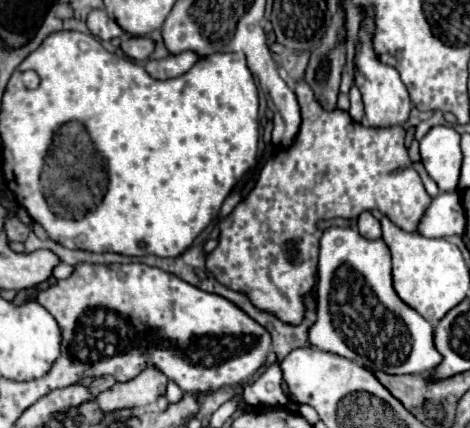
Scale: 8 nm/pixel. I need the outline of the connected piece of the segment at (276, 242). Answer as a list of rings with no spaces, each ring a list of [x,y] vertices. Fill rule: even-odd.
[[[300,82],[296,96],[302,110],[302,126],[294,146],[278,150],[262,168],[252,192],[232,210],[228,218],[220,222],[218,246],[206,256],[206,268],[216,276],[218,282],[232,290],[244,292],[254,306],[272,312],[288,324],[298,324],[304,318],[304,294],[316,284],[318,270],[318,240],[322,232],[316,222],[326,218],[354,218],[364,210],[380,210],[396,226],[406,232],[416,232],[428,204],[432,202],[426,192],[420,174],[410,166],[408,152],[404,150],[402,126],[392,128],[364,128],[356,124],[350,114],[334,110],[326,112],[314,100],[312,90],[306,82]]]

